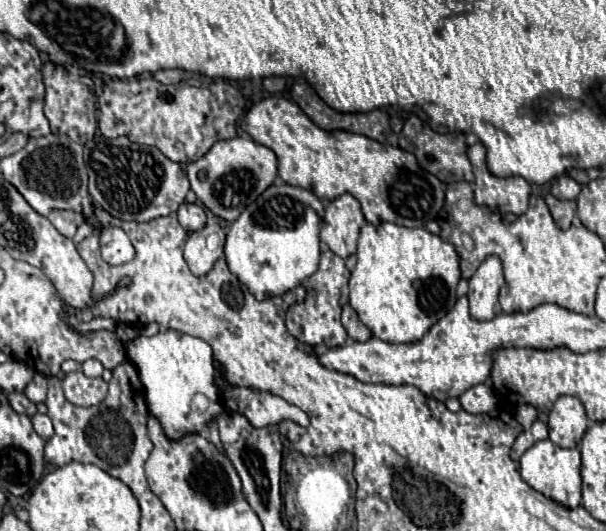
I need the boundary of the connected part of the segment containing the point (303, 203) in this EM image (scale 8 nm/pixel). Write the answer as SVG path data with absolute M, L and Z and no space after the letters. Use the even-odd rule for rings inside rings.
M287 183L271 185L231 223L225 241L229 271L237 275L257 301L295 289L319 267L319 229L323 215L323 203L313 191Z

